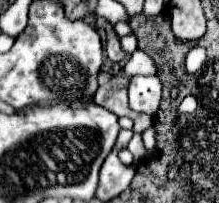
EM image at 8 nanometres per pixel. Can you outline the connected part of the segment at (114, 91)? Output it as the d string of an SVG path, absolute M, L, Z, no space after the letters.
M109 79L107 83L99 83L99 91L93 101L119 117L131 115L131 109L127 107L127 87L129 79Z

